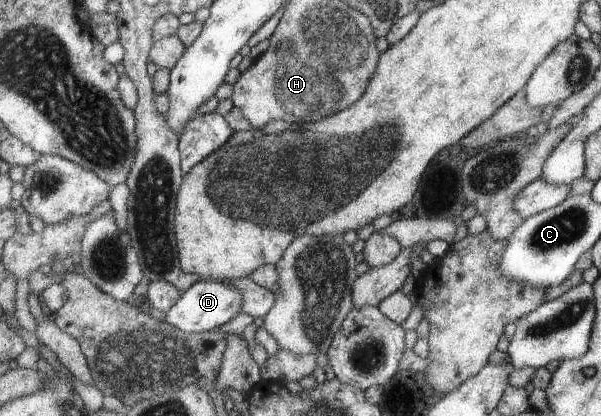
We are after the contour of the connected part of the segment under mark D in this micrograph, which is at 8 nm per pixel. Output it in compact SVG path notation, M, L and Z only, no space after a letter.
M202 279L191 286L182 298L166 313L166 322L190 334L200 334L228 324L240 314L245 304L243 292L230 280L212 281Z

